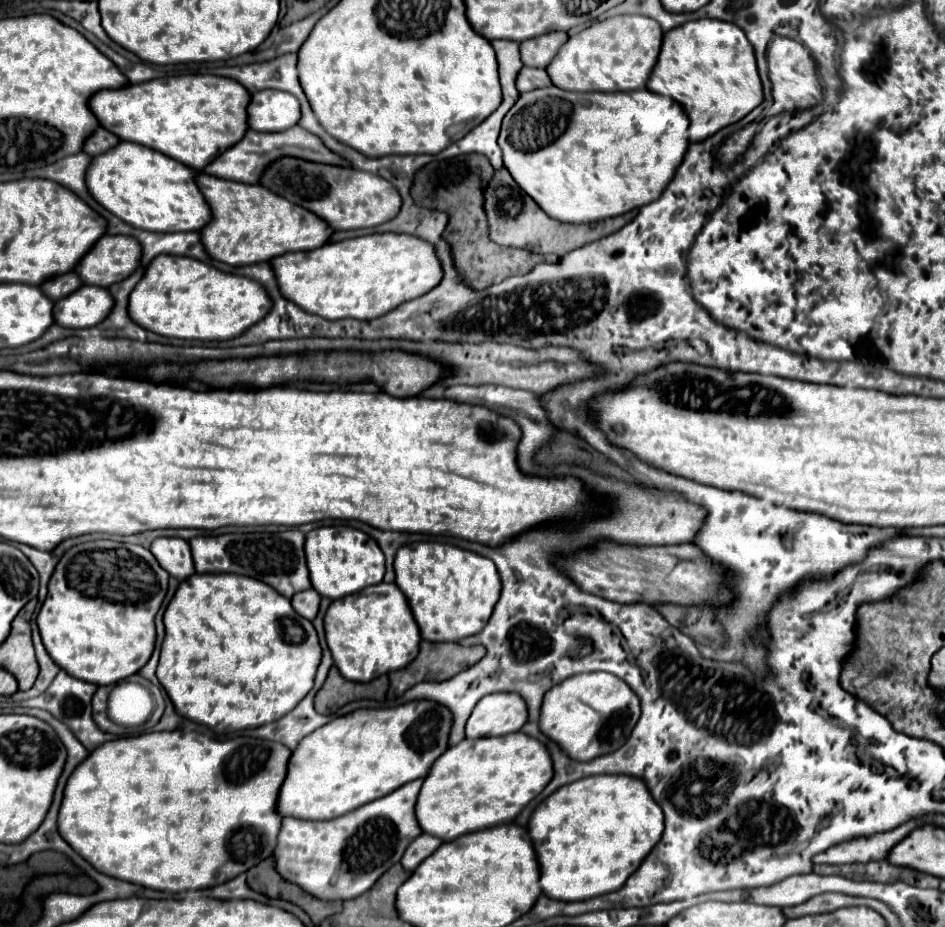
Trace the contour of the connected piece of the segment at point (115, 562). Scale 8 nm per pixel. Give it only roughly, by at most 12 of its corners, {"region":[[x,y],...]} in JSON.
{"region":[[150,550],[64,552],[44,648],[96,686],[152,656],[168,572]]}

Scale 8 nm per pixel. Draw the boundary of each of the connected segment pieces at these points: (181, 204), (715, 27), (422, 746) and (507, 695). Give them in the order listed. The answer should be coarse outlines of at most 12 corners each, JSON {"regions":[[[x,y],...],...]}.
{"regions":[[[120,142],[86,182],[150,232],[200,232],[212,210],[194,168]],[[732,22],[664,34],[646,88],[688,112],[690,142],[764,100]],[[434,700],[360,708],[292,752],[278,812],[332,820],[448,750]],[[516,692],[484,696],[466,738],[518,732],[528,706]]]}

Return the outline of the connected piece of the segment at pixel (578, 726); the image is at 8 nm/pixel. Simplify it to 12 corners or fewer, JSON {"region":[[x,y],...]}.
{"region":[[618,676],[548,690],[540,730],[574,760],[618,750],[640,698]]}

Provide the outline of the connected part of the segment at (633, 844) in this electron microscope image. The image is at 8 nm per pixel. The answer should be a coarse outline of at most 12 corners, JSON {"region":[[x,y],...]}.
{"region":[[642,778],[558,788],[528,830],[542,892],[618,890],[662,838]]}

